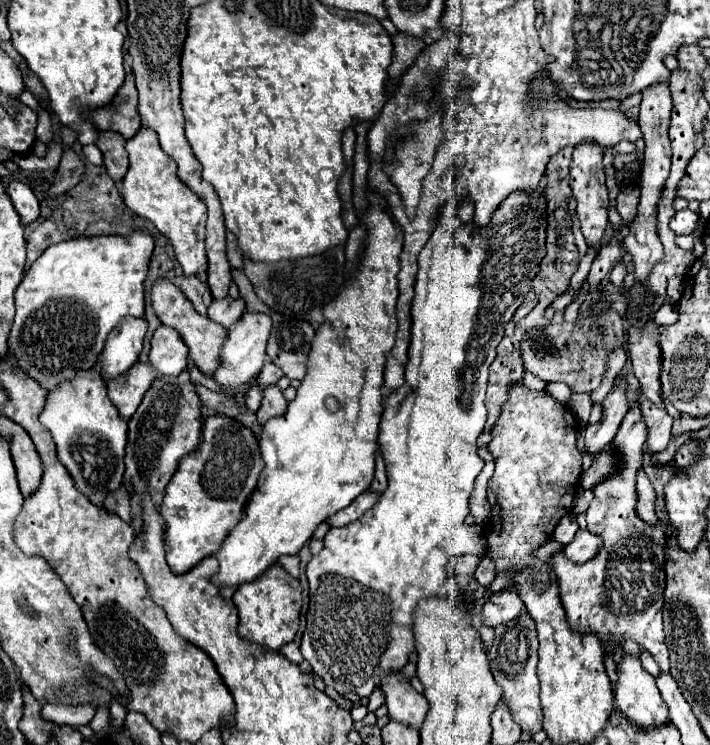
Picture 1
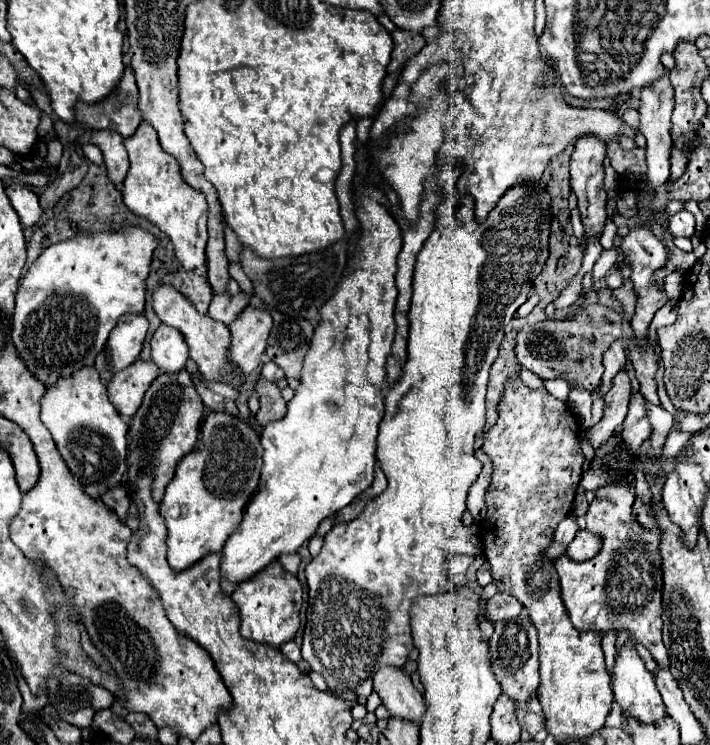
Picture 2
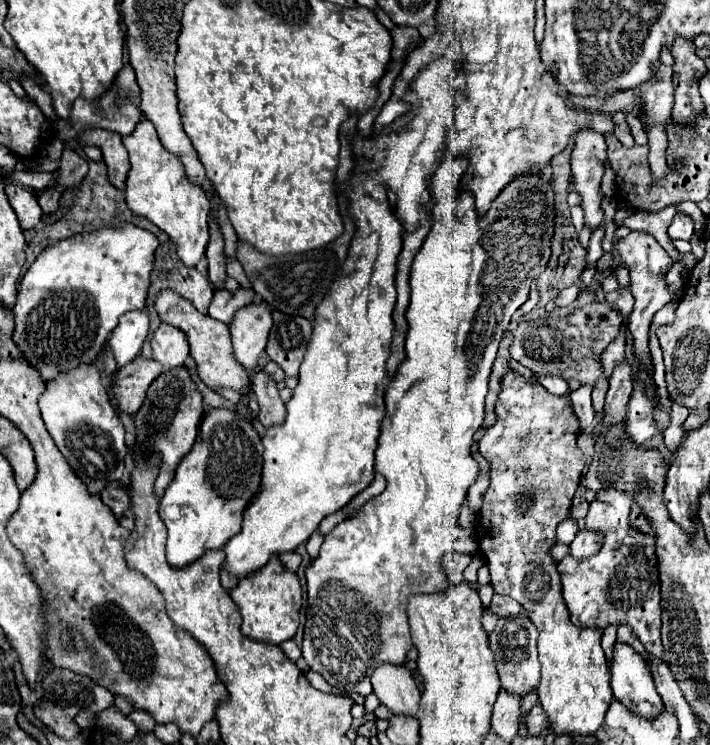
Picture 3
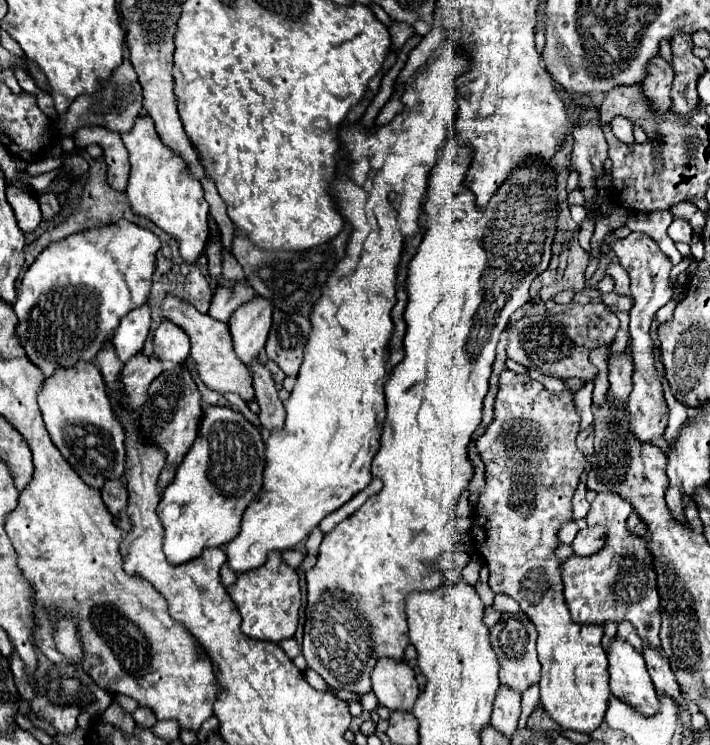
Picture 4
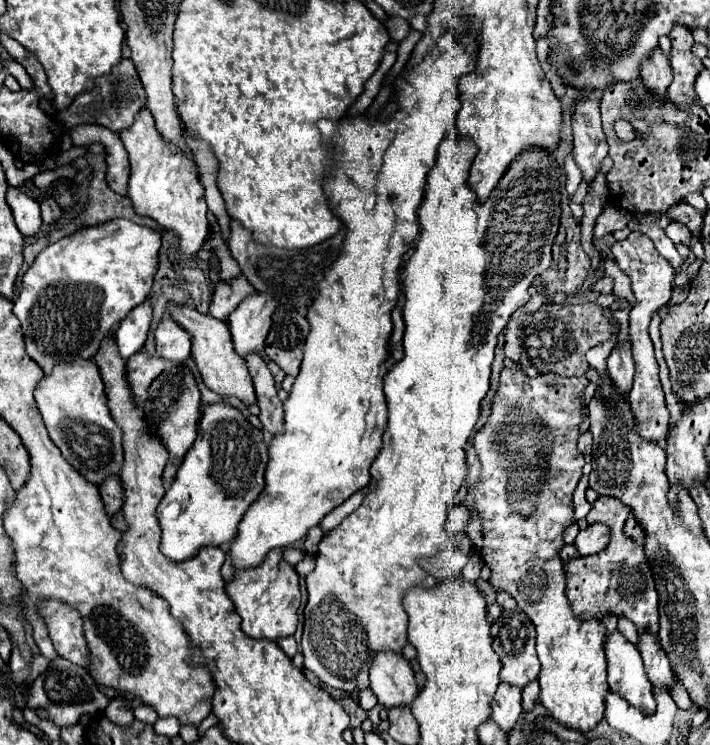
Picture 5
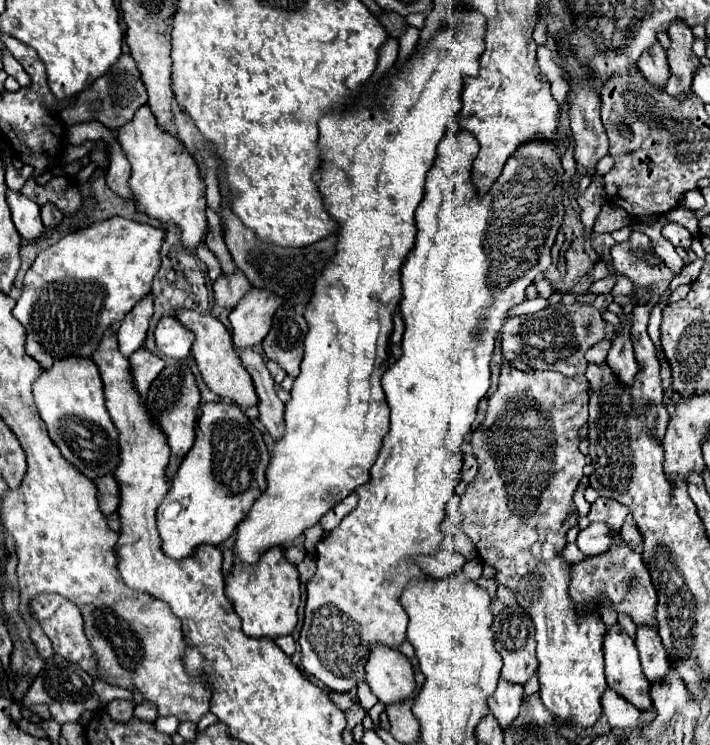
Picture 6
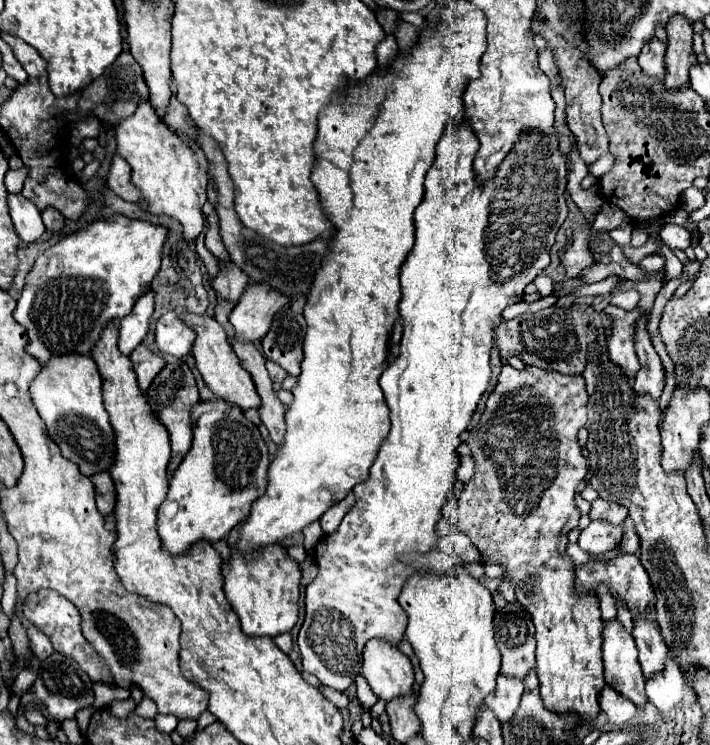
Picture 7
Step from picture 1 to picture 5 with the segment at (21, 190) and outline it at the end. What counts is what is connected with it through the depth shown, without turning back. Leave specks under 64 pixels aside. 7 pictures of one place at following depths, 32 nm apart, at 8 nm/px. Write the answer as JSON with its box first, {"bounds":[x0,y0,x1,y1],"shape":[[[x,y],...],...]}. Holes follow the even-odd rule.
{"bounds":[6,186,42,236],"shape":[[[16,186],[8,188],[6,200],[8,200],[10,208],[12,208],[12,214],[14,214],[18,230],[24,236],[34,234],[40,228],[40,224],[42,224],[38,202],[34,198],[30,198],[22,188],[16,188]]]}

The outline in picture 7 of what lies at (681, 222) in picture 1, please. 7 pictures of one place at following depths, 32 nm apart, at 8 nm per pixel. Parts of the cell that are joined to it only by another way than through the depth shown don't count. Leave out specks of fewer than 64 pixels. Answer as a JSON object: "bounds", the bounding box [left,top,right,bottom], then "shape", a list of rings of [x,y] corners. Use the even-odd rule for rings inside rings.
{"bounds":[660,224,692,250],"shape":[[[666,224],[662,230],[660,230],[660,238],[672,248],[680,248],[680,250],[686,250],[690,246],[690,240],[692,240],[692,234],[682,228],[682,226],[676,226],[676,224]]]}

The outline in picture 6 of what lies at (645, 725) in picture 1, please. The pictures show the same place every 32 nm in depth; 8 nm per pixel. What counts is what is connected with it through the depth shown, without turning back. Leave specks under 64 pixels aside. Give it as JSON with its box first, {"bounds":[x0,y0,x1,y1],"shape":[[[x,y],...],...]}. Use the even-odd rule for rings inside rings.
{"bounds":[604,624,650,710],"shape":[[[618,624],[606,632],[604,658],[608,686],[638,710],[650,710],[650,684],[644,676],[636,644],[620,630]]]}

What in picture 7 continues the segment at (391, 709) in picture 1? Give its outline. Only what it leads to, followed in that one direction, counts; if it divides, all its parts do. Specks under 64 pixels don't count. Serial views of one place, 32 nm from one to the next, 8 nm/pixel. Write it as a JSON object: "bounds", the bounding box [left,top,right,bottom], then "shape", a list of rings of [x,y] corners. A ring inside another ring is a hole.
{"bounds":[362,640,414,702],"shape":[[[370,640],[370,644],[366,644],[362,674],[372,692],[384,702],[412,694],[414,670],[408,656],[382,640]]]}

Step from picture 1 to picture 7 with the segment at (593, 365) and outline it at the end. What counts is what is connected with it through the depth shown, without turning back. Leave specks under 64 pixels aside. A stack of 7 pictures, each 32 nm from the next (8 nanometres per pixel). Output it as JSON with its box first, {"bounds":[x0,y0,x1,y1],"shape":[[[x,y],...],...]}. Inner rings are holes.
{"bounds":[496,304,602,374],"shape":[[[570,304],[550,306],[536,314],[522,314],[508,322],[502,322],[496,330],[496,342],[502,358],[518,356],[526,366],[544,370],[556,370],[560,374],[582,374],[586,368],[586,348],[596,342],[602,328],[602,316],[592,306]]]}

